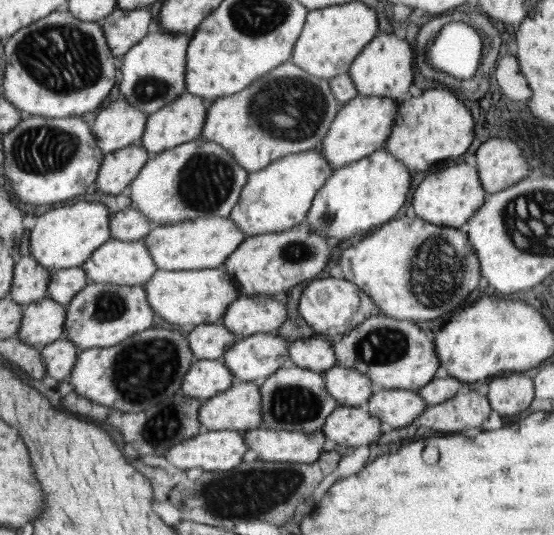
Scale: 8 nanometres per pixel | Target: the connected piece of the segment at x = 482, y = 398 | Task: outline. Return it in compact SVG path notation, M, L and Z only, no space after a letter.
M463 390L441 404L427 406L417 421L425 428L455 434L465 428L483 429L491 410L485 395Z

